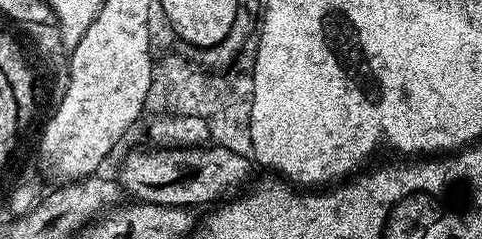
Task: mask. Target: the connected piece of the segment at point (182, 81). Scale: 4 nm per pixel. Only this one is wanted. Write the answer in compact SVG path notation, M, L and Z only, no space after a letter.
M174 53L161 60L159 58L153 68L146 101L149 112L152 110L156 115L200 117L215 133L220 145L245 156L253 152L251 115L254 78L247 70L234 72L231 80L220 73L204 73L196 62Z

